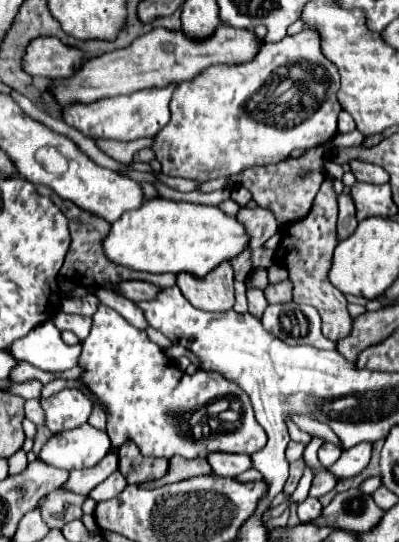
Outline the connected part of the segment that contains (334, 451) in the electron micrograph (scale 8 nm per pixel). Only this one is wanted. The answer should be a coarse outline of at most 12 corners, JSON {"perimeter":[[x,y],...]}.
{"perimeter":[[323,443],[319,461],[331,467],[341,449],[333,443]]}

